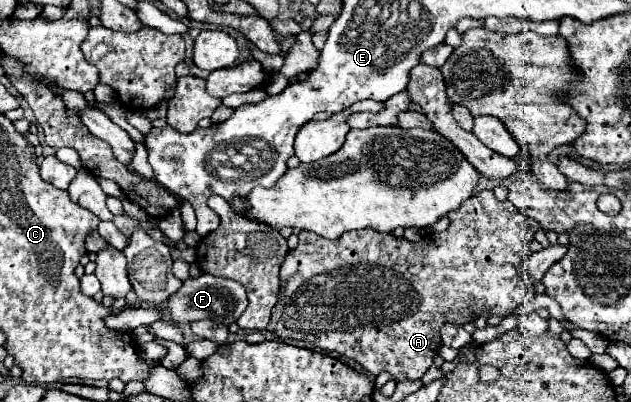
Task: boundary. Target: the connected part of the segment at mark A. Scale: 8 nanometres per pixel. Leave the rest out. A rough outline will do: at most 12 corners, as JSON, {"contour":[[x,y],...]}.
{"contour":[[491,190],[421,242],[299,232],[267,330],[419,380],[511,316],[541,228]]}

